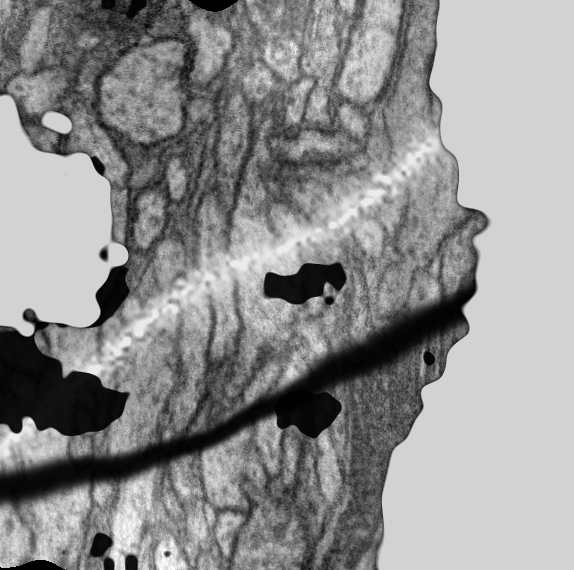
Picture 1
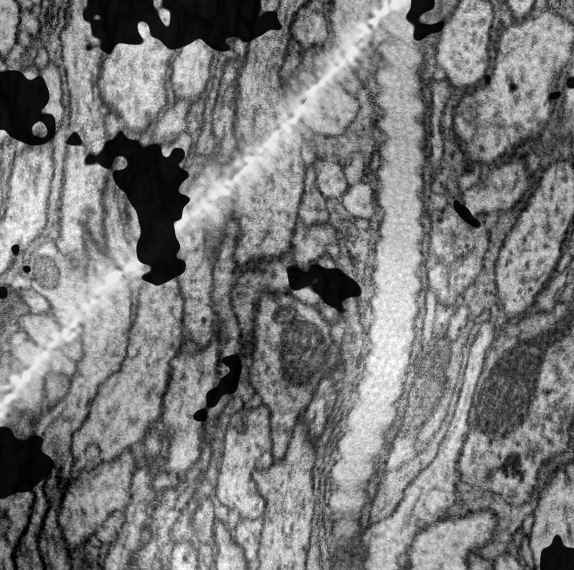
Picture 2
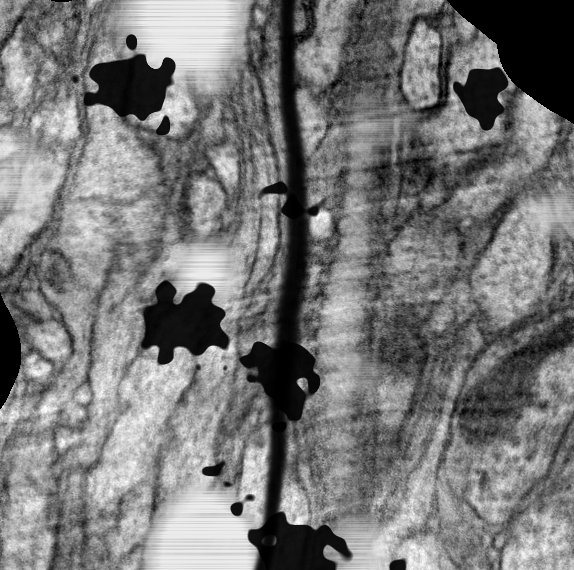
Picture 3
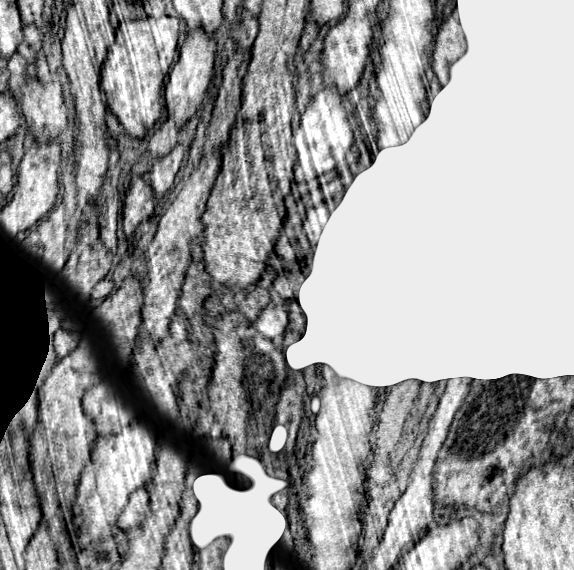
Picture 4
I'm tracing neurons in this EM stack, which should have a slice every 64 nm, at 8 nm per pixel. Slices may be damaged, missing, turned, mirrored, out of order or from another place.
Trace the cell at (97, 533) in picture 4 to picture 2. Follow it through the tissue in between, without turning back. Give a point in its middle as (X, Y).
(96, 494)

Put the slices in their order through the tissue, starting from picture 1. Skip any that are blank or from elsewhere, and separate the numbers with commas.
1, 3, 2, 4

